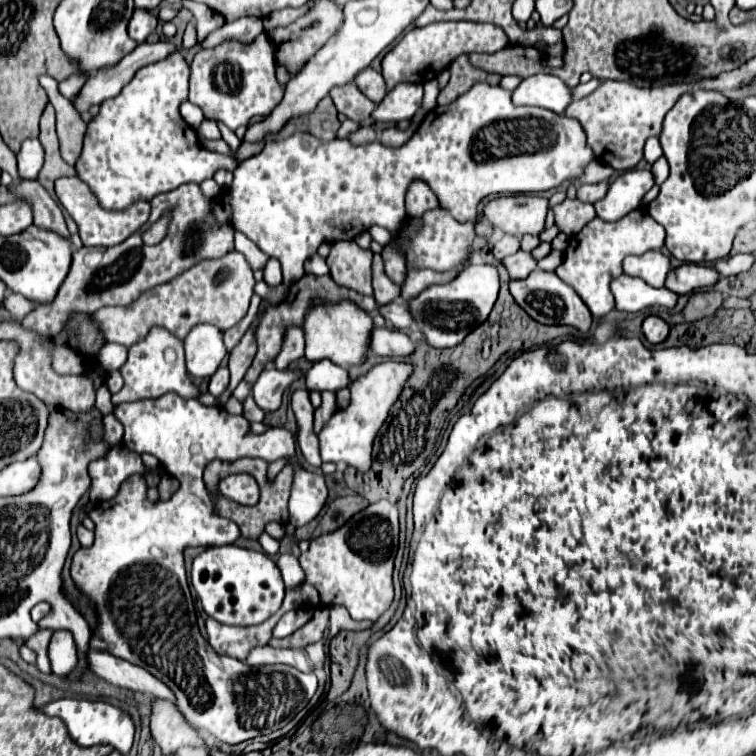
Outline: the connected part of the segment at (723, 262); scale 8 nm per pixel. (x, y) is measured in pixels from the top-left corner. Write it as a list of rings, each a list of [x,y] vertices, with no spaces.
[[[730,255],[730,257],[724,257],[720,261],[714,263],[716,271],[722,275],[722,277],[730,277],[730,275],[738,275],[742,271],[748,271],[754,263],[754,257],[752,255]]]

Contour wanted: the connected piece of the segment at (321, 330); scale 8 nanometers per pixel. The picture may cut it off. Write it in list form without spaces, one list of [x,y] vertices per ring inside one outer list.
[[[314,299],[308,307],[308,317],[304,317],[302,325],[306,337],[306,359],[330,359],[336,365],[360,365],[368,351],[366,345],[370,343],[372,327],[372,317],[348,299],[338,303],[322,303]]]

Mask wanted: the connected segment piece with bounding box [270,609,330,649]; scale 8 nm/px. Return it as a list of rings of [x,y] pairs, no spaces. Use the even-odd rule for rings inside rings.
[[[316,609],[312,619],[302,629],[294,631],[292,635],[288,635],[284,639],[272,639],[270,645],[272,647],[284,647],[284,649],[302,649],[310,643],[320,641],[324,629],[328,627],[328,615],[330,615],[330,609]]]

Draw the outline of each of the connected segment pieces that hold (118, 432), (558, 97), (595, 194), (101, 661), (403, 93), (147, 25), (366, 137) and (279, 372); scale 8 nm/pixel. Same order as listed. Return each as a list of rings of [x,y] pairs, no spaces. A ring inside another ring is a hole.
[[[114,413],[110,415],[104,415],[104,439],[110,443],[110,445],[118,445],[122,441],[122,423],[114,417]]]
[[[538,73],[520,81],[520,85],[512,91],[512,101],[514,105],[532,105],[550,109],[554,113],[564,113],[572,97],[570,89],[560,77]]]
[[[602,181],[602,183],[596,183],[596,185],[582,185],[578,189],[578,199],[580,201],[588,201],[588,203],[594,203],[598,199],[602,199],[608,191],[608,181]]]
[[[90,651],[88,653],[88,671],[112,685],[140,691],[150,697],[174,701],[174,693],[170,691],[170,687],[164,685],[162,681],[158,681],[152,673],[148,673],[146,669],[132,665],[124,659],[118,659],[106,651]]]
[[[400,83],[392,91],[384,95],[384,101],[376,105],[372,111],[372,119],[380,123],[398,123],[410,121],[414,113],[420,109],[424,89],[420,83]]]
[[[134,9],[134,15],[128,23],[128,35],[136,39],[136,43],[144,43],[150,33],[154,33],[158,19],[146,9]]]
[[[360,127],[358,131],[350,133],[348,139],[350,139],[354,145],[358,145],[358,143],[370,143],[370,141],[376,141],[378,135],[376,135],[376,131],[374,131],[372,127]]]
[[[264,369],[252,389],[252,397],[256,405],[266,413],[276,411],[280,407],[284,391],[296,379],[300,379],[300,375],[302,375],[300,371],[292,371],[292,369]]]

